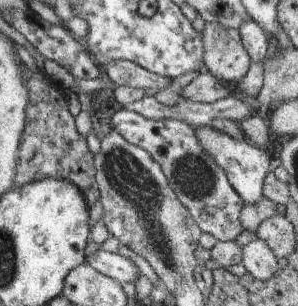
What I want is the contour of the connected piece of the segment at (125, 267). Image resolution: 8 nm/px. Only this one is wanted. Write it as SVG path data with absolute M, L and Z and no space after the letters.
M98 250L89 256L85 256L85 262L90 264L97 272L103 273L122 285L136 281L142 273L133 261L120 254L113 254L106 250Z

